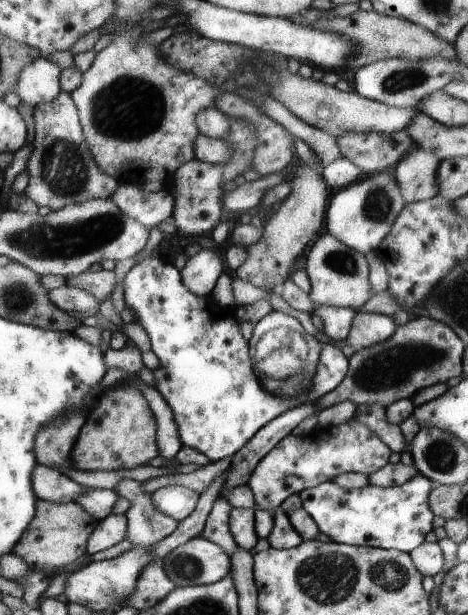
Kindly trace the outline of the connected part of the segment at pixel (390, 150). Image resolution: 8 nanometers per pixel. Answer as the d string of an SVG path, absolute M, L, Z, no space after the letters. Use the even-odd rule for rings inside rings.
M406 129L394 133L348 132L337 140L344 157L368 175L392 168L415 145Z

